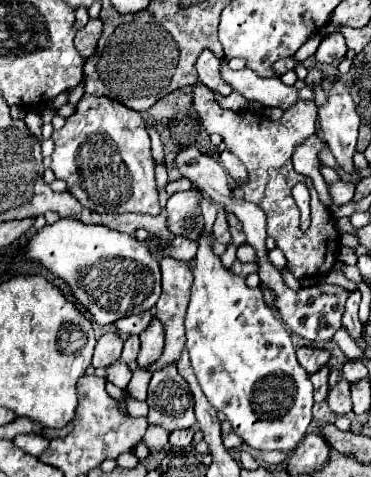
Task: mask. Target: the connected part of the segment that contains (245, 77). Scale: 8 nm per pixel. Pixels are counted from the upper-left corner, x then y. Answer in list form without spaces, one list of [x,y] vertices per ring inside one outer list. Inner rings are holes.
[[[222,62],[222,72],[224,80],[228,80],[228,84],[232,84],[232,88],[250,102],[278,106],[282,110],[298,102],[298,90],[294,86],[286,86],[280,78],[260,78],[250,68],[234,72],[228,68],[226,62]]]

